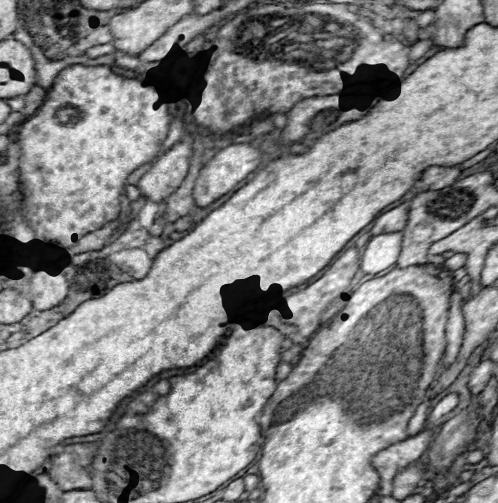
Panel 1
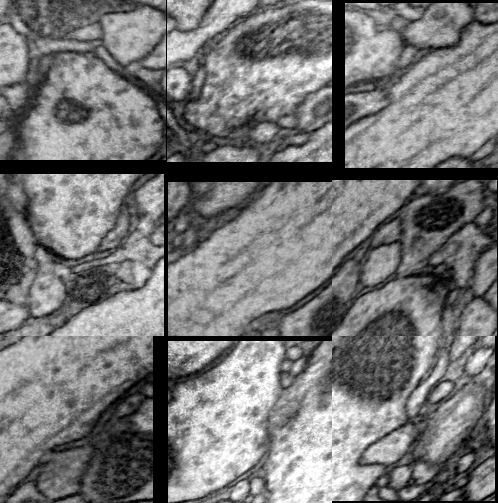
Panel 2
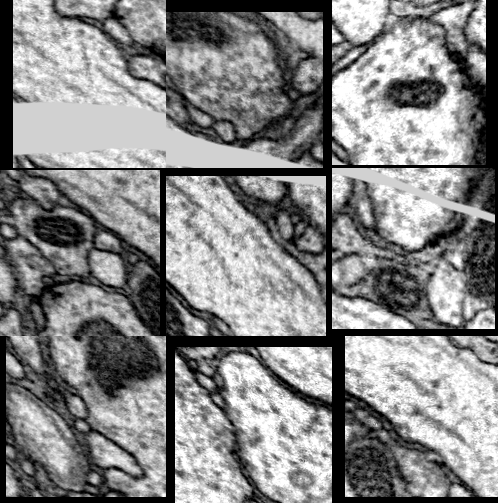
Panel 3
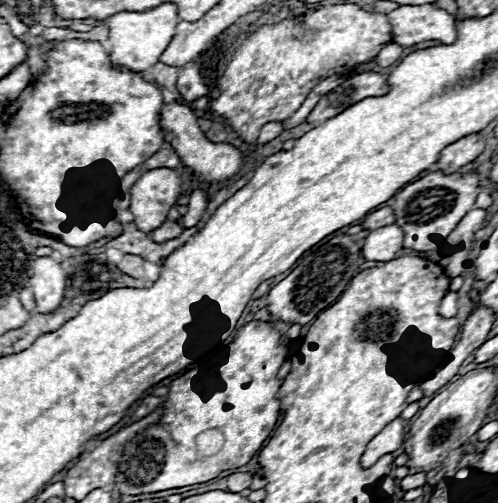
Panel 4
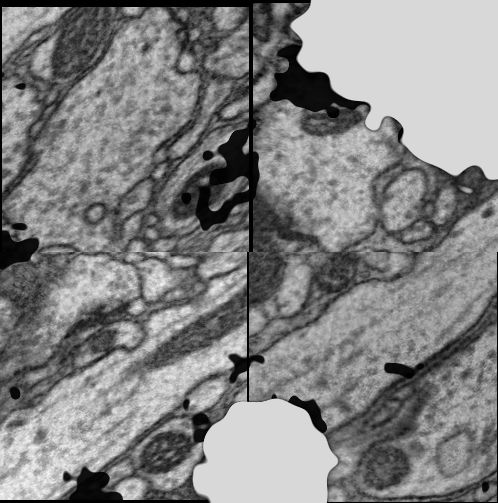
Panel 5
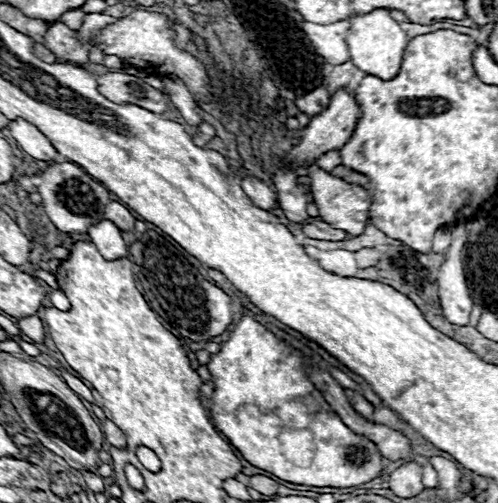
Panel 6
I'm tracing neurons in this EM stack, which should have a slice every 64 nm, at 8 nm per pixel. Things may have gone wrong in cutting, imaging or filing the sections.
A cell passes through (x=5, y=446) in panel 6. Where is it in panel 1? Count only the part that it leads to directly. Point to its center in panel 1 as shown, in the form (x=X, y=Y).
(x=483, y=499)

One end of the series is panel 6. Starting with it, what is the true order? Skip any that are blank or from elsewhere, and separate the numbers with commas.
6, 5, 4, 3, 2, 1

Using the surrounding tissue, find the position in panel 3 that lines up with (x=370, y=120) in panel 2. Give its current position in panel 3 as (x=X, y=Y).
(x=156, y=95)

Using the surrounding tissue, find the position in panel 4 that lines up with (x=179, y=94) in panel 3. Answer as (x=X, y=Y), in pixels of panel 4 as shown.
(x=311, y=102)

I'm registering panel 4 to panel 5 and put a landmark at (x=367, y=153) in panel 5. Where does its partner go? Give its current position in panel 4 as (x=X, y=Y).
(x=115, y=149)

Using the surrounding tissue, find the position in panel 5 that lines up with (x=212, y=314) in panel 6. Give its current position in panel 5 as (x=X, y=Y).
(x=46, y=62)

